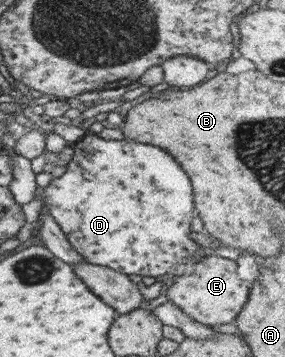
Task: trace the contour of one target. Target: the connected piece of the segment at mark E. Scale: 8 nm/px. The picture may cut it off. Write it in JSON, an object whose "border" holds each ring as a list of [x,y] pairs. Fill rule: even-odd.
{"border":[[[208,252],[203,258],[205,260],[191,266],[193,267],[191,274],[185,272],[183,276],[173,277],[175,283],[172,286],[167,286],[166,298],[169,303],[173,303],[188,317],[202,325],[209,327],[233,323],[249,296],[250,286],[238,278],[237,265],[233,260]]]}

